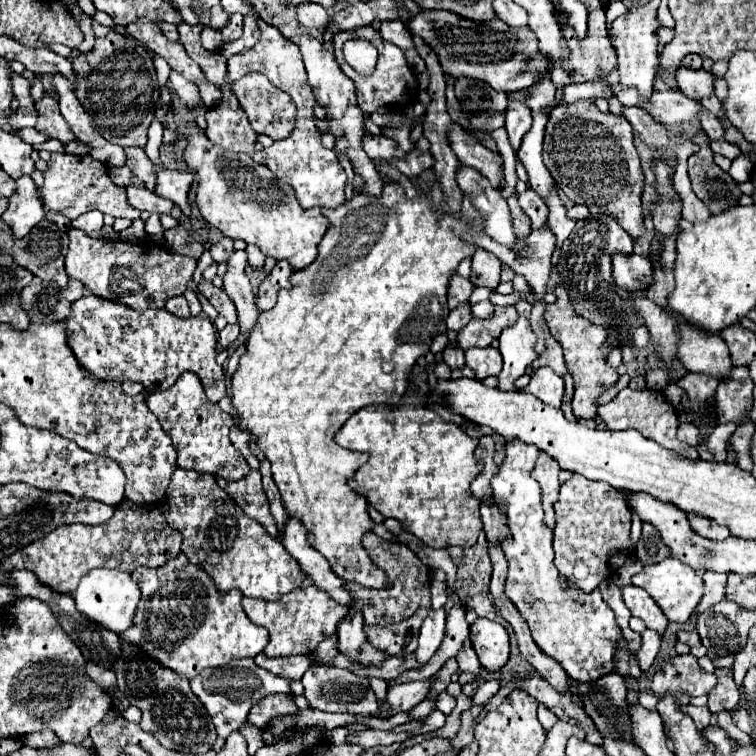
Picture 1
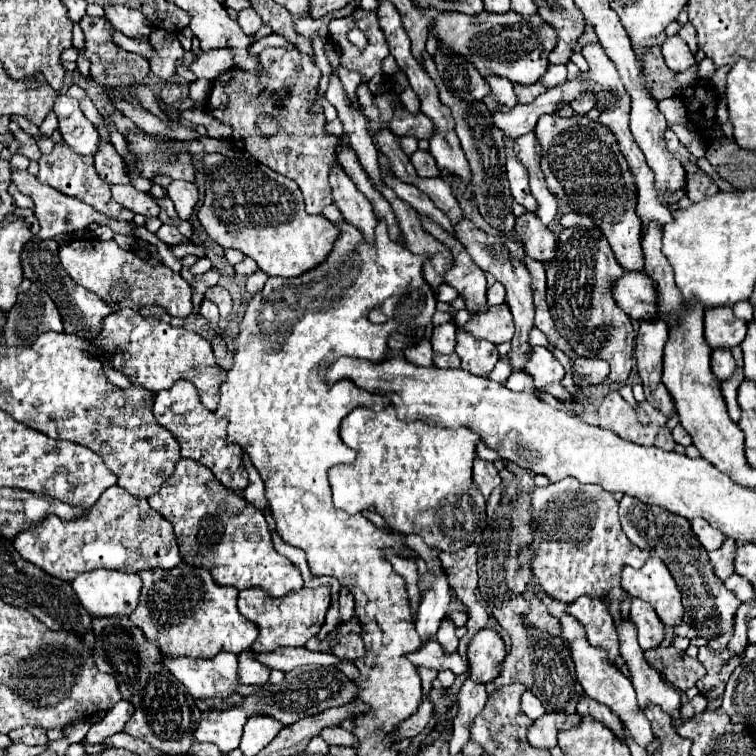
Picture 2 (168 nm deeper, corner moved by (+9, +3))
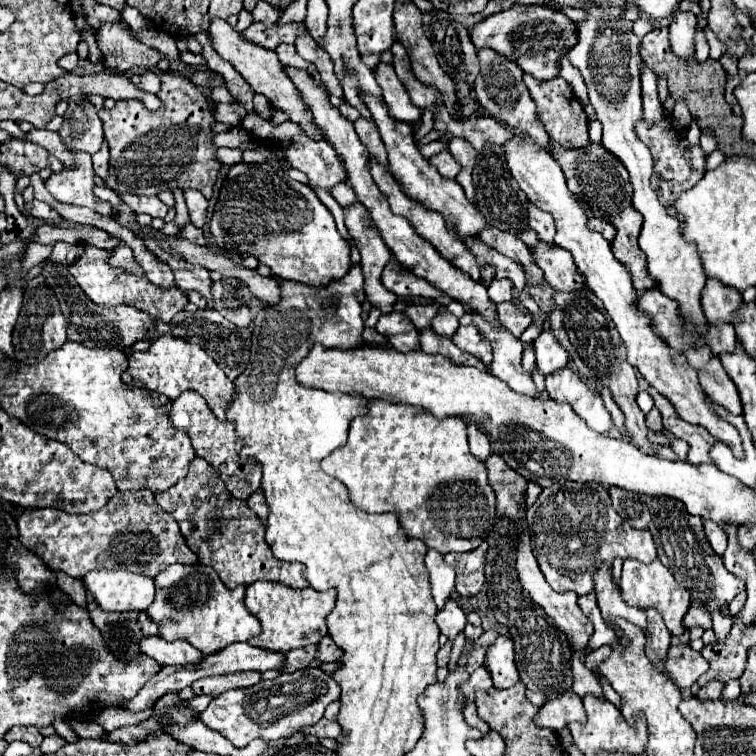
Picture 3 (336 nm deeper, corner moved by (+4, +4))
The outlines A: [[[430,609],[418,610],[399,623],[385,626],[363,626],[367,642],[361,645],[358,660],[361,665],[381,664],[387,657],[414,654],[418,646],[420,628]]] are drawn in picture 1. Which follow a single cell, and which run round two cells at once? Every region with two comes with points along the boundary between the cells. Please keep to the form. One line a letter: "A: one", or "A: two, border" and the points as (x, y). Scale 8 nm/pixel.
A: two, border (367, 642), (370, 642), (379, 651), (388, 655)

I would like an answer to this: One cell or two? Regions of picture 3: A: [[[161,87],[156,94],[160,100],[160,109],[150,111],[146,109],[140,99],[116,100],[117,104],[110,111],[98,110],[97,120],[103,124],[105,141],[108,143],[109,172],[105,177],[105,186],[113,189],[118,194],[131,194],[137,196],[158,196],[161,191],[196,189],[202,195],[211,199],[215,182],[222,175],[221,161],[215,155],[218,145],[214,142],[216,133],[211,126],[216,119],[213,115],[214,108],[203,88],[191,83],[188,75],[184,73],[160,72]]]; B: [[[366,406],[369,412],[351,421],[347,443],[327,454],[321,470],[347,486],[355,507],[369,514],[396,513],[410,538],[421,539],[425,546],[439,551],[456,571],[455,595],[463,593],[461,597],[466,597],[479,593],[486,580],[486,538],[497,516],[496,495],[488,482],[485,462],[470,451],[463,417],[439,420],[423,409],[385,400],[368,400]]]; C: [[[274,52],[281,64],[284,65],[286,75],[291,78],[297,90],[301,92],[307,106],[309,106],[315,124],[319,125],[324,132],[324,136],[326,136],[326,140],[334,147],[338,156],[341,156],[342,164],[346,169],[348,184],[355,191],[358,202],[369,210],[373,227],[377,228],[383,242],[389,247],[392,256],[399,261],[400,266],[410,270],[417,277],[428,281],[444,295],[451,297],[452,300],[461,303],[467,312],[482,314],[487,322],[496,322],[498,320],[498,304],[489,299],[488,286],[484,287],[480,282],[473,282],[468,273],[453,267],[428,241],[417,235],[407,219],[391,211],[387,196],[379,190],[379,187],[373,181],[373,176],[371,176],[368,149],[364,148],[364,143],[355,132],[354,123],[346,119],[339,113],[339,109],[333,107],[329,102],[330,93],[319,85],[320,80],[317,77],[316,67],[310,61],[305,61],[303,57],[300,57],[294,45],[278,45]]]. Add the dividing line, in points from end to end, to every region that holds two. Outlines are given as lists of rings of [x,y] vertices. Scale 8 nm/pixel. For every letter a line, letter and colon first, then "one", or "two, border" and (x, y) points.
A: one
B: two, border (485, 542), (482, 542), (474, 549), (450, 551), (444, 556)
C: two, border (284, 66), (304, 68), (316, 76)

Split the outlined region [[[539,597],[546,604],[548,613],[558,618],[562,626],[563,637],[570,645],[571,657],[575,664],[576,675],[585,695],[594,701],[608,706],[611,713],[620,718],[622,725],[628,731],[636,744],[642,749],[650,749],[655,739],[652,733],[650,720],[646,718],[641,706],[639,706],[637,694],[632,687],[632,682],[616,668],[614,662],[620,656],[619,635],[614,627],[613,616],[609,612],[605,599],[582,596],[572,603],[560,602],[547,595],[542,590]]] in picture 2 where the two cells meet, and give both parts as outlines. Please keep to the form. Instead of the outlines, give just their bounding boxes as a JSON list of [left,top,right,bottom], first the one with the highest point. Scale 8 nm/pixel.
[[539,590,655,749],[567,596,620,665]]

